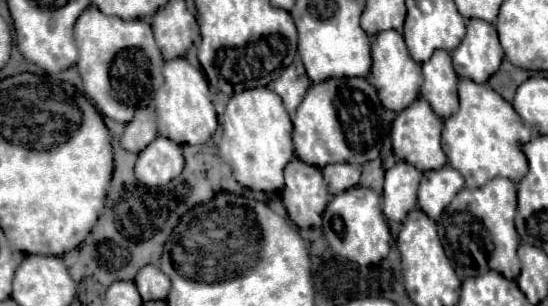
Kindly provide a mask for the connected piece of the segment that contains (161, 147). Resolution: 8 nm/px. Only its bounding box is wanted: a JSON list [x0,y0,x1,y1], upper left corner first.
[136,137,184,187]

